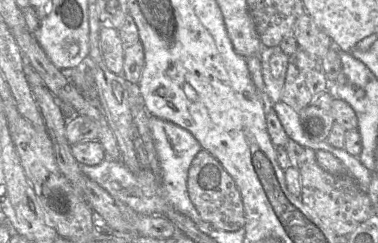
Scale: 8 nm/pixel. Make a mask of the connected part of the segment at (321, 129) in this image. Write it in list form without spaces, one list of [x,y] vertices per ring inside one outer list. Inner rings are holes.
[[[327,90],[305,107],[300,113],[300,123],[304,133],[313,141],[322,142],[328,139],[335,123],[333,116],[332,90]]]

